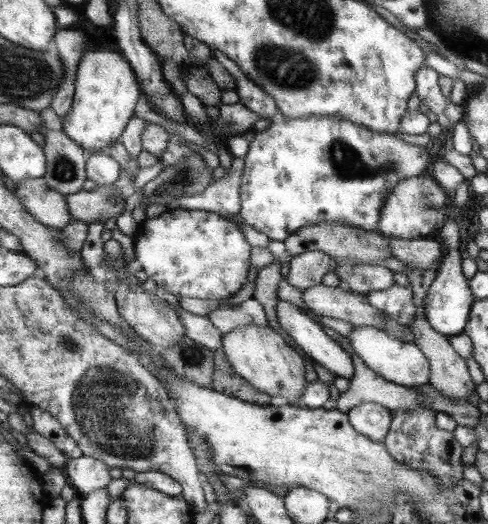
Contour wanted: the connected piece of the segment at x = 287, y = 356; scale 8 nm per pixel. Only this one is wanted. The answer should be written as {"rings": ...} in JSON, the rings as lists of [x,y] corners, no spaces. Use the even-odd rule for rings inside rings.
{"rings":[[[248,324],[233,328],[221,335],[221,349],[225,352],[232,368],[248,381],[252,388],[268,394],[268,397],[280,396],[289,406],[298,406],[302,390],[307,384],[304,379],[304,361],[270,327]]]}

